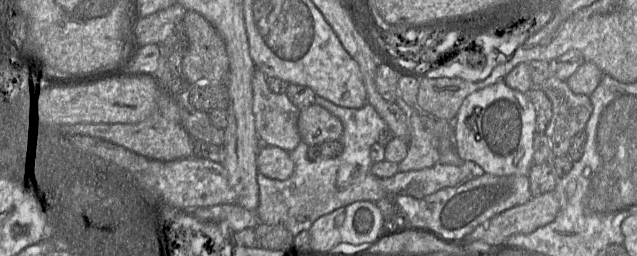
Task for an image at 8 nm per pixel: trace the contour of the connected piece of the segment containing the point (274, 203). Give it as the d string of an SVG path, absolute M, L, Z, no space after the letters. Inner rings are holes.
M317 95L315 96L314 104L330 111L341 121L343 133L339 141L343 145L342 153L334 158L309 159L307 155L307 149L309 146L303 141L300 141L298 146L289 152L294 163L294 172L288 179L276 180L270 179L261 173L258 173L257 175L259 204L256 214L259 223L282 225L293 235L297 235L301 231L309 230L316 219L331 213L342 206L356 201L377 202L388 196L379 185L379 179L381 178L374 176L371 172L373 162L370 157L370 147L374 143L377 143L380 132L385 128L388 128L375 108L369 103L366 103L362 108L358 109L341 107Z

